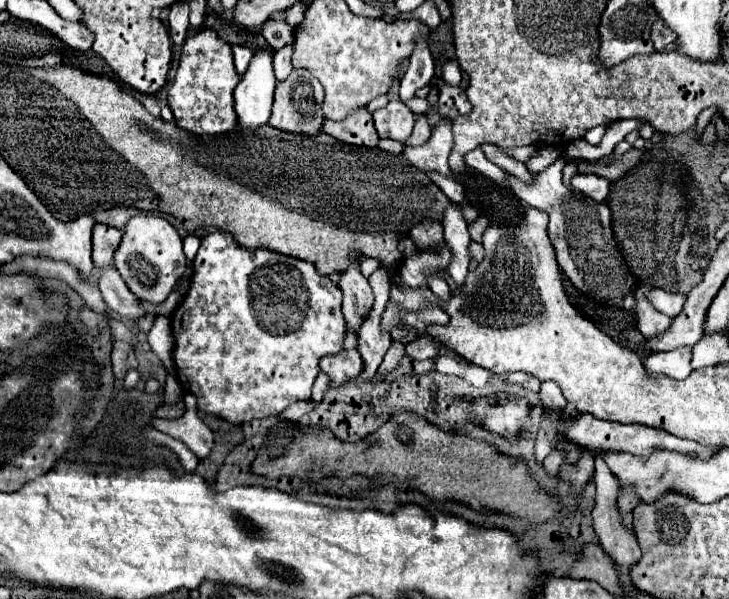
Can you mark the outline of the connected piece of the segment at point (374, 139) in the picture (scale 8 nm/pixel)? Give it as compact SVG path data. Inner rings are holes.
M367 107L355 109L355 113L351 113L351 117L343 119L343 121L325 119L323 131L333 135L335 139L351 143L351 145L359 145L359 147L377 147L379 145L379 135L375 133L375 127L373 127L373 115L369 113Z

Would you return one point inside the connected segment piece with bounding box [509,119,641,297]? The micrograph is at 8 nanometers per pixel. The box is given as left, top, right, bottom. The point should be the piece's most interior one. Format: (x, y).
(580, 229)

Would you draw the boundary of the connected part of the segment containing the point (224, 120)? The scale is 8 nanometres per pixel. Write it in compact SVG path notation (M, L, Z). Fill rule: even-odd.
M205 29L189 37L183 45L181 63L167 95L175 123L195 135L217 135L235 129L237 117L233 109L233 89L237 83L239 75L233 67L233 53L229 43L225 43L213 29Z

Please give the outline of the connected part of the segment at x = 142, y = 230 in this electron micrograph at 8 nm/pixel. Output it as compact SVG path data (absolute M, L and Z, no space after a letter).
M155 215L131 217L123 231L121 245L115 251L113 263L119 269L119 273L123 275L127 287L141 301L159 305L169 297L177 279L185 271L185 255L183 255L181 237L179 237L177 229L163 217L155 217Z

